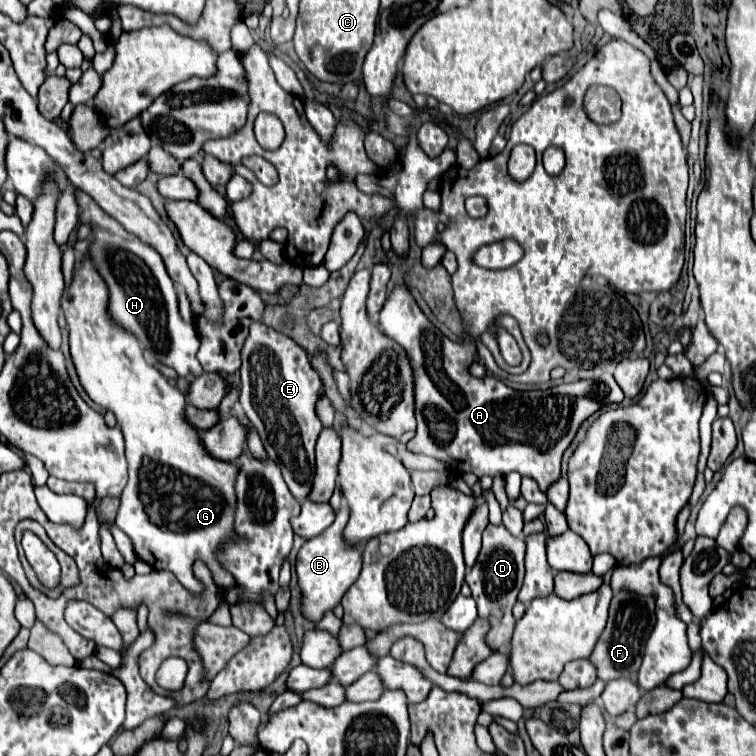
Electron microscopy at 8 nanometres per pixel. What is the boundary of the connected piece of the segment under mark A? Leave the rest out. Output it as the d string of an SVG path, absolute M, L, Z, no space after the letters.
M396 288L388 296L384 308L380 310L378 328L382 328L382 332L390 340L400 344L406 350L406 354L410 356L410 366L412 366L412 374L414 374L414 402L416 402L416 424L418 426L416 426L414 438L410 442L406 442L406 448L414 454L426 454L430 458L446 462L446 466L452 472L460 472L460 474L472 472L478 478L482 478L482 476L494 478L498 474L504 476L504 474L508 474L508 470L516 470L522 476L534 478L540 484L540 490L544 494L560 478L562 454L574 440L582 422L588 416L592 416L596 410L600 410L602 404L622 402L624 394L626 394L626 398L636 398L644 386L648 366L650 366L650 362L646 358L620 362L614 370L614 378L618 384L614 382L612 374L606 374L608 380L602 378L600 382L578 380L572 384L562 384L562 392L552 390L552 388L538 390L538 392L516 392L492 376L474 378L468 372L468 366L474 360L476 346L466 328L464 329L465 336L459 343L442 336L440 330L436 330L430 324L430 320L422 314L422 310L414 302L408 288Z

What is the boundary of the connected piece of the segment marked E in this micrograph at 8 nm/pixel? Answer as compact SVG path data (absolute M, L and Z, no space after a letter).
M254 322L242 346L240 366L240 404L256 426L266 454L280 464L290 492L304 500L314 478L314 444L322 424L314 412L320 398L320 376L310 366L306 352L286 334Z

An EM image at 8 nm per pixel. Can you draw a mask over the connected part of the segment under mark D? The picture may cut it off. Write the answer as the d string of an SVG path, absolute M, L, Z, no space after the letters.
M492 526L484 530L482 538L482 550L480 556L472 568L472 572L466 574L466 582L472 590L472 598L478 604L478 614L490 622L490 632L488 632L488 644L494 650L502 650L510 646L510 638L514 632L514 616L512 616L512 606L516 604L516 596L520 592L522 580L524 580L524 538L512 538L504 526Z

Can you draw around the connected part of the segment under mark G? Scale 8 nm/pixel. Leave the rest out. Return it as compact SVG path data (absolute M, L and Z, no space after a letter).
M84 262L84 266L76 266L72 286L64 292L62 298L62 310L68 322L72 362L80 384L90 400L116 416L116 422L126 442L128 484L122 492L122 508L118 508L116 526L130 538L134 554L140 560L144 560L154 569L170 570L184 588L194 592L192 564L194 560L202 560L210 568L216 586L220 590L228 590L234 586L234 582L232 576L216 562L216 550L220 542L236 538L236 534L232 534L236 510L236 464L216 462L214 458L208 458L208 454L204 454L204 446L200 446L200 432L192 430L192 426L184 422L184 394L178 388L170 386L168 380L144 360L142 348L136 338L124 334L118 326L112 326L112 322L108 322L108 310L104 310L104 306L108 306L108 290L104 290L100 274L96 274L96 270L88 266L88 262Z

